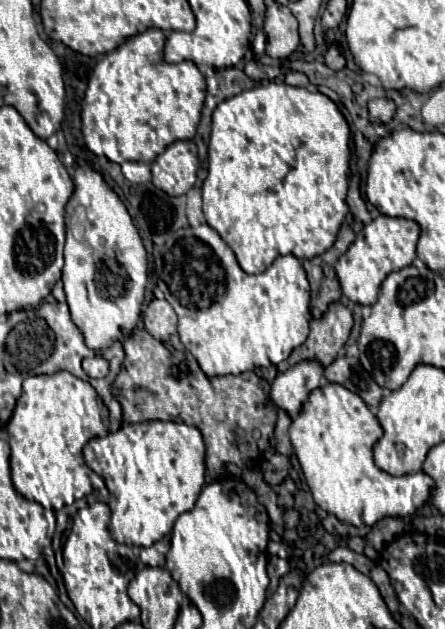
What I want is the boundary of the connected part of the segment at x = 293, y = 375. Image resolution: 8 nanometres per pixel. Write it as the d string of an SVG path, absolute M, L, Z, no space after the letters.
M298 362L276 376L270 398L278 408L284 408L290 416L296 416L296 410L300 410L300 402L308 398L308 390L320 386L322 376L324 366L320 362Z

